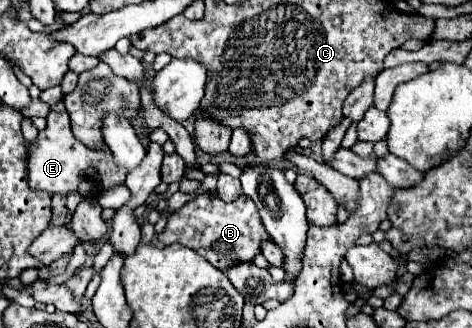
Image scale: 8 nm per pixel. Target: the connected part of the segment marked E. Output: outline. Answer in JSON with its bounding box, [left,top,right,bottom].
[25,101,125,195]

